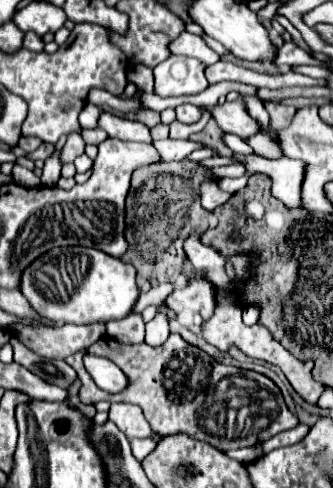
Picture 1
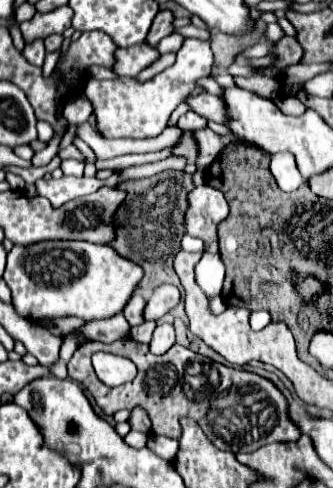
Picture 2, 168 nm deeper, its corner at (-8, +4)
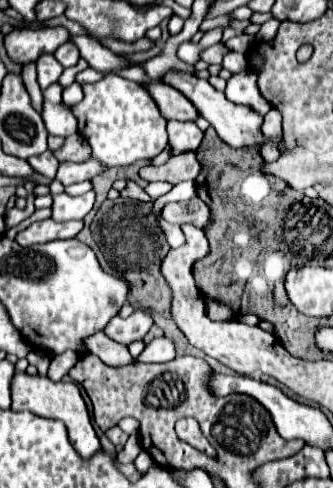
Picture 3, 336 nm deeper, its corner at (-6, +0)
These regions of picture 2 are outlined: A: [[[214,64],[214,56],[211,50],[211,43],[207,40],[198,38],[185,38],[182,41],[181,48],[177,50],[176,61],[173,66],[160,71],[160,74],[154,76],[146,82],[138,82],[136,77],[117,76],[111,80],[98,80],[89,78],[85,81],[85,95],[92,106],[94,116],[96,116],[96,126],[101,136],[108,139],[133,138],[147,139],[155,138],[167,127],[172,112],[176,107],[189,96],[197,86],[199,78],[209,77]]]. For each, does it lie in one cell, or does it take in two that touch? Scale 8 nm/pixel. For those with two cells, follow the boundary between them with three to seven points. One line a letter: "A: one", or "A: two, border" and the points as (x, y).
A: one

